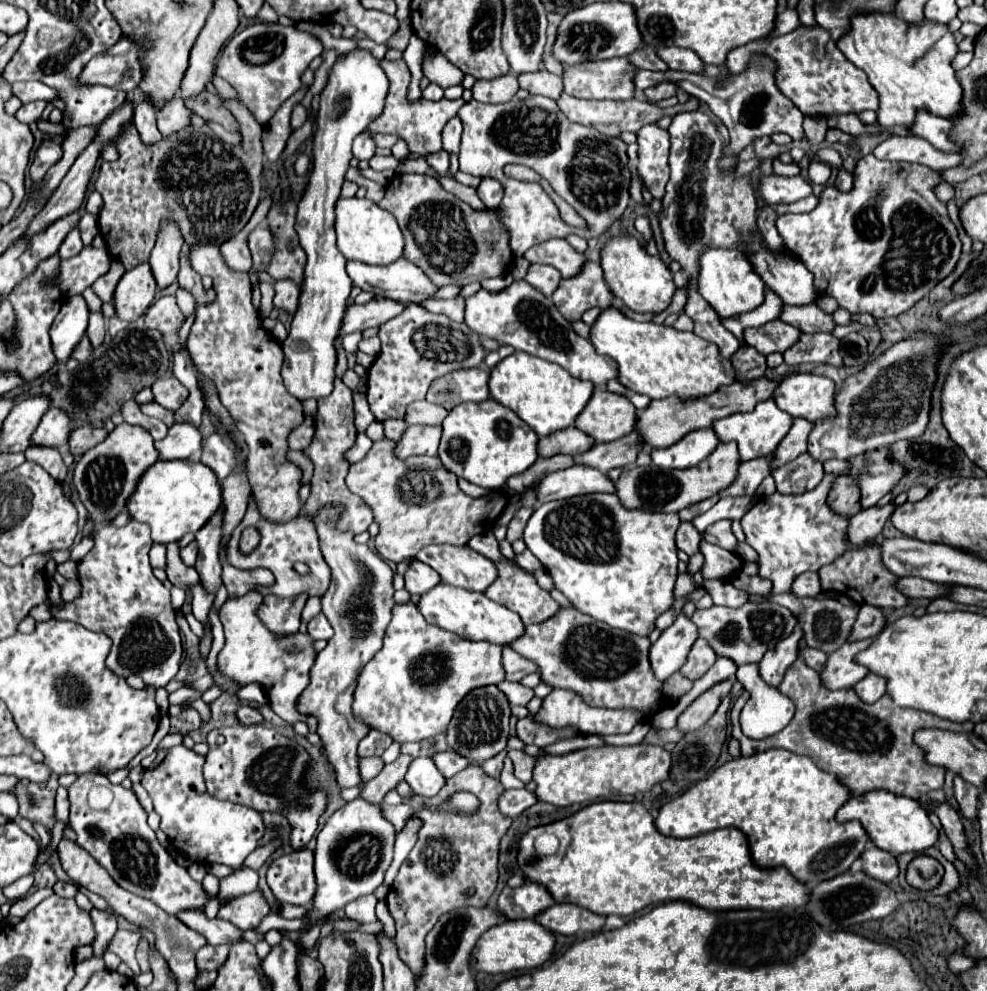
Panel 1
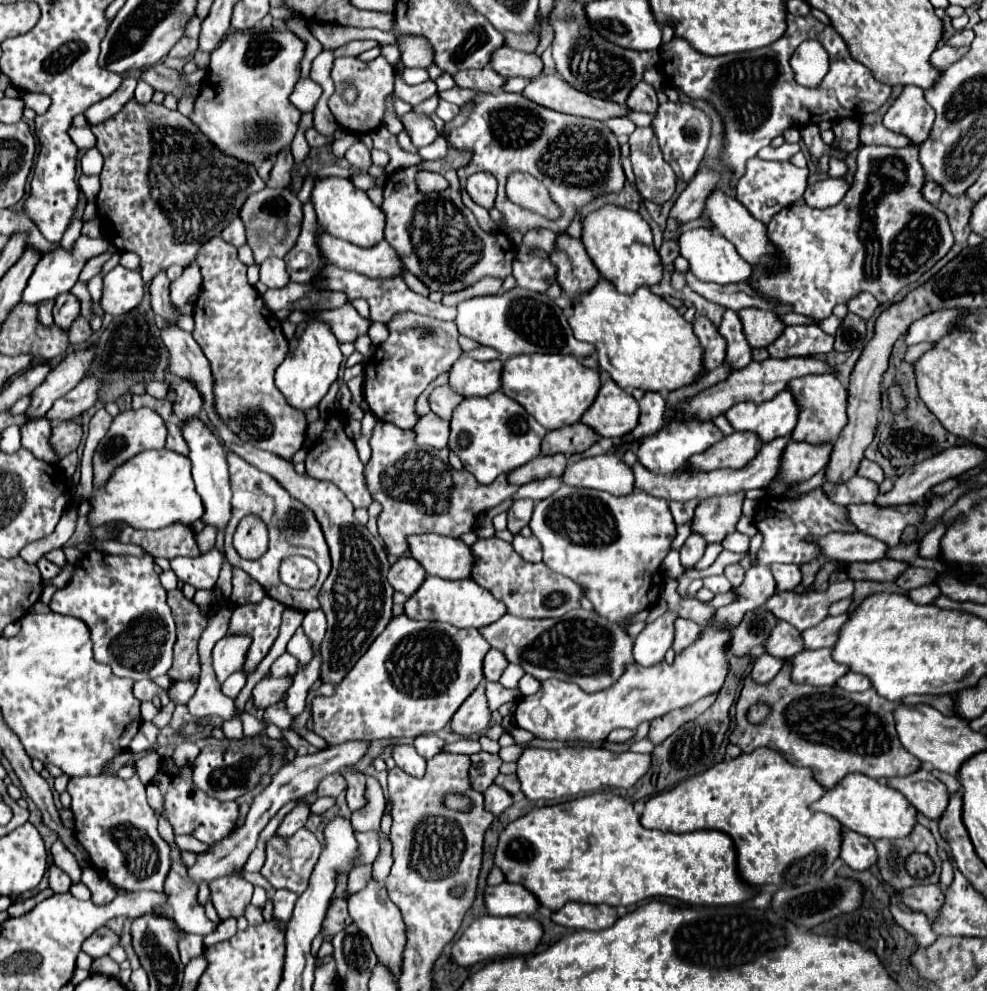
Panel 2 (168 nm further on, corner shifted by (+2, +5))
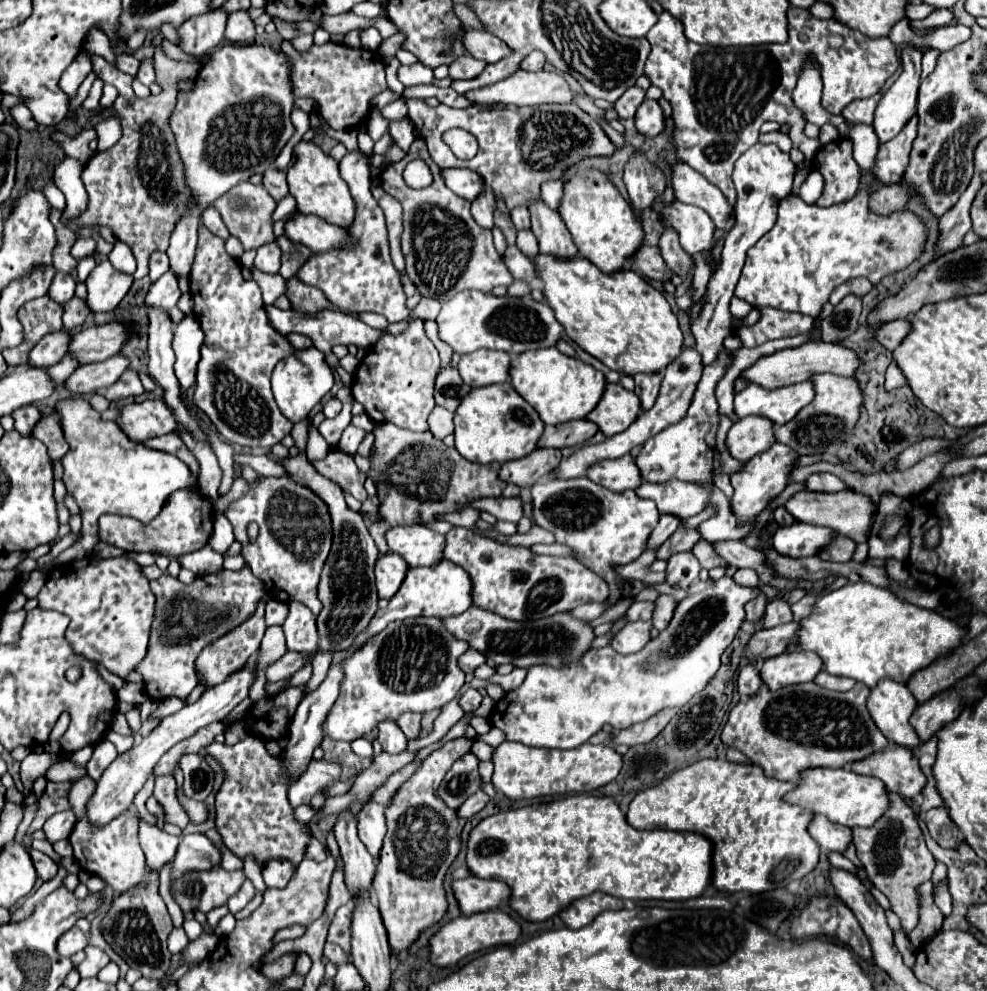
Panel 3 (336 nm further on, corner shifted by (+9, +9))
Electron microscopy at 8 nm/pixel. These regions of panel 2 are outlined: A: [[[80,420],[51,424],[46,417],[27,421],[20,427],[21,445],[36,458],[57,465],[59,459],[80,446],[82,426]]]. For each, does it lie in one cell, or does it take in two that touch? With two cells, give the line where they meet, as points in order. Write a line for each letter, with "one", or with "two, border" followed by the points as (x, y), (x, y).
A: two, border (53, 424), (49, 439), (51, 446), (60, 457)

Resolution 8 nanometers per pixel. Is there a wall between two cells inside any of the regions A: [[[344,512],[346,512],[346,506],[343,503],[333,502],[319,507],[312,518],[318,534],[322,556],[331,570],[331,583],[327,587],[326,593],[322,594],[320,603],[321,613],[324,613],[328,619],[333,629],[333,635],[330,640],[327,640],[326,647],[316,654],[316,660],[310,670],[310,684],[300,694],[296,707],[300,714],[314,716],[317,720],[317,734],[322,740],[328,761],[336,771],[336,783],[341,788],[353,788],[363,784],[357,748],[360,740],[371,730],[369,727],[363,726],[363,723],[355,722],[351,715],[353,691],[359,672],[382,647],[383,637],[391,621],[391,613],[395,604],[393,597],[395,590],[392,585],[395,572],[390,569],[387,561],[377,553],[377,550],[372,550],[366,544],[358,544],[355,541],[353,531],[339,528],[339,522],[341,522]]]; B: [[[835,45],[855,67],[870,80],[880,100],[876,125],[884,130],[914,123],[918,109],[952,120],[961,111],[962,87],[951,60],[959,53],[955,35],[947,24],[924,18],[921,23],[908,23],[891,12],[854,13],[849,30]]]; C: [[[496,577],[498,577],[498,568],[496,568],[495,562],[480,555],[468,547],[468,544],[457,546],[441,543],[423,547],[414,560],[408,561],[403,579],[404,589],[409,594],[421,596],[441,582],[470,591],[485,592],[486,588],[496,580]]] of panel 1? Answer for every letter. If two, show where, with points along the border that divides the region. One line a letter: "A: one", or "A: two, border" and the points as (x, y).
A: one
B: one
C: two, border (414, 558), (428, 565), (441, 581)

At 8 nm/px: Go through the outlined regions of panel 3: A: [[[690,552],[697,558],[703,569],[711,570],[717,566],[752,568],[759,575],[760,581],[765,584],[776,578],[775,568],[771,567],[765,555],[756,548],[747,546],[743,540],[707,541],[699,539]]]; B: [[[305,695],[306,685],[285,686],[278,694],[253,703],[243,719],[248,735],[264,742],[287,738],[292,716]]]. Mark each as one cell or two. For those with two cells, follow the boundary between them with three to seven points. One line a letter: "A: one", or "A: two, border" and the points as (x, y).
A: two, border (710, 541), (709, 543), (713, 549), (728, 565)
B: one

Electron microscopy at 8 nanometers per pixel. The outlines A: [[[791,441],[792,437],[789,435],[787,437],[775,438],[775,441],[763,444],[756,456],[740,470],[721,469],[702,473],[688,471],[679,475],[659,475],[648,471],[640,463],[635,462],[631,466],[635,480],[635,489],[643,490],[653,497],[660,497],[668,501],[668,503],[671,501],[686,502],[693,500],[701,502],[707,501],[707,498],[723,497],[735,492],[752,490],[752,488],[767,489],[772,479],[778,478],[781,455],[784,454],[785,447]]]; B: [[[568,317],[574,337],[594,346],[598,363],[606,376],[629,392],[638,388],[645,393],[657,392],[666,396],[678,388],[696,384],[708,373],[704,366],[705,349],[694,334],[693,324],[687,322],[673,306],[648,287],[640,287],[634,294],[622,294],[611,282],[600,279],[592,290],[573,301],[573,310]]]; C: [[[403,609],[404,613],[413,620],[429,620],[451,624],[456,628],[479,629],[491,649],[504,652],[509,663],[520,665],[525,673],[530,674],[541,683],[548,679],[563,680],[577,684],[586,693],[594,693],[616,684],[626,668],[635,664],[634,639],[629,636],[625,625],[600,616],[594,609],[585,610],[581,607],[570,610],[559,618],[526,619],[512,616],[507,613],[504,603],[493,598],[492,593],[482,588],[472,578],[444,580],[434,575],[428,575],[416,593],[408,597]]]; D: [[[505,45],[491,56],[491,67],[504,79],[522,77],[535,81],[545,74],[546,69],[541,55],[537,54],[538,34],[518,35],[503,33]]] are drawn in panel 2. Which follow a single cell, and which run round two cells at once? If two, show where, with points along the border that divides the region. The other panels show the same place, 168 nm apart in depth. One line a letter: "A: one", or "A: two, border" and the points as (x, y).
A: one
B: one
C: two, border (506, 613), (496, 621), (479, 629)
D: two, border (504, 45), (520, 50), (536, 53)

